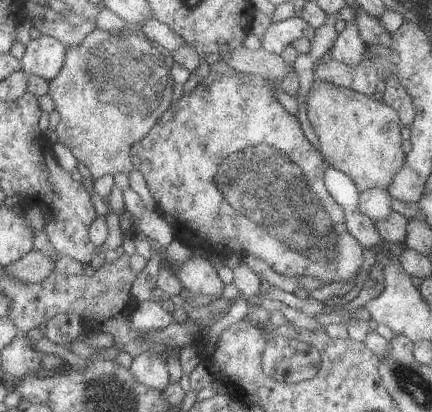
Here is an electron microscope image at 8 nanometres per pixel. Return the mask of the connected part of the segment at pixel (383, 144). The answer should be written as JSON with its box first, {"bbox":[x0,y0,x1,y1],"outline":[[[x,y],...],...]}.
{"bbox":[307,81,406,192],"outline":[[[326,81],[313,83],[307,97],[307,114],[321,144],[320,152],[329,166],[344,172],[359,188],[360,192],[378,187],[387,189],[393,178],[404,166],[406,154],[402,151],[401,120],[397,110],[384,102]]]}

